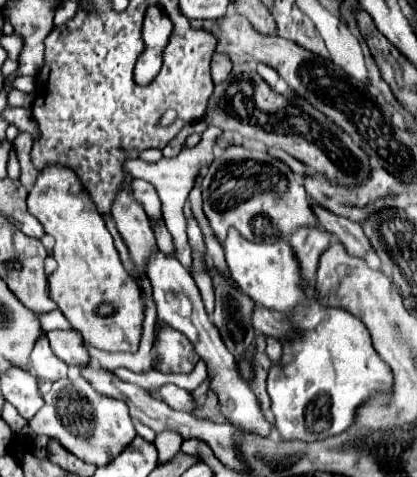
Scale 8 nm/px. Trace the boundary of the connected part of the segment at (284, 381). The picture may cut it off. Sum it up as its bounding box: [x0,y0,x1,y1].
[223,230,391,442]

